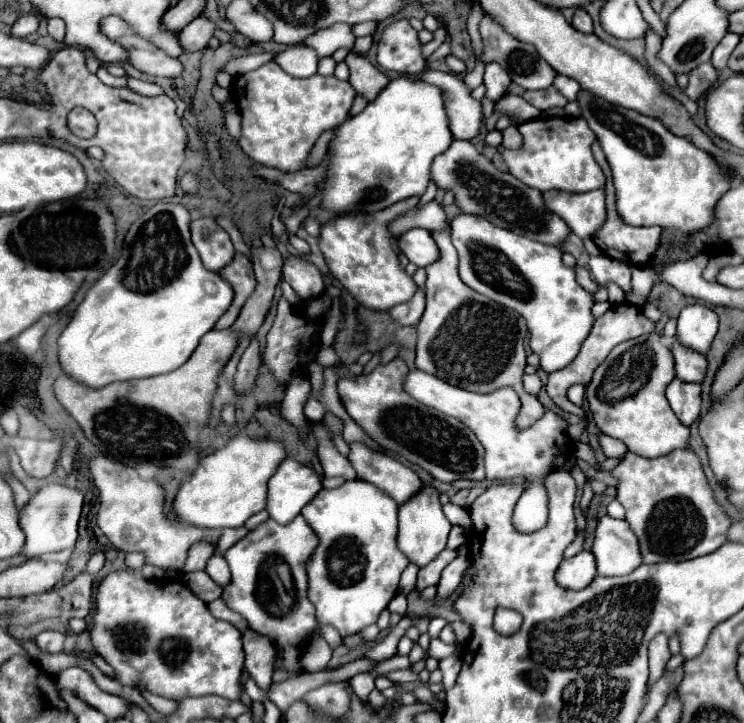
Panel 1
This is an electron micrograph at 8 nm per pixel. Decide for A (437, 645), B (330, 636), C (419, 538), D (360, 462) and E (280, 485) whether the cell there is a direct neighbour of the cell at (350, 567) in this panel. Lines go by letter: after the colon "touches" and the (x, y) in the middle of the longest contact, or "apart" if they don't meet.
A: apart
B: touches (333, 627)
C: touches (396, 537)
D: touches (380, 488)
E: touches (311, 500)

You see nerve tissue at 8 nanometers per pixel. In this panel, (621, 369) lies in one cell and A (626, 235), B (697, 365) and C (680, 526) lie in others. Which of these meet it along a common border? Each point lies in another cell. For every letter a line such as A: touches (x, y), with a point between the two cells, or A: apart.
A: apart
B: touches (673, 361)
C: touches (656, 457)

